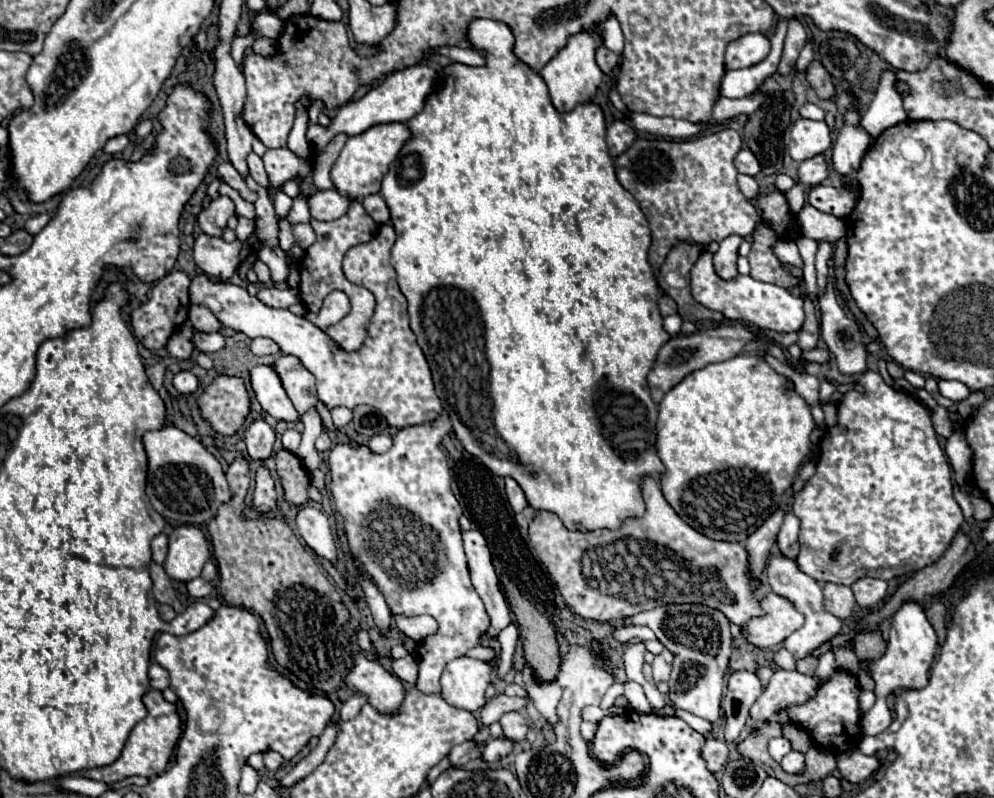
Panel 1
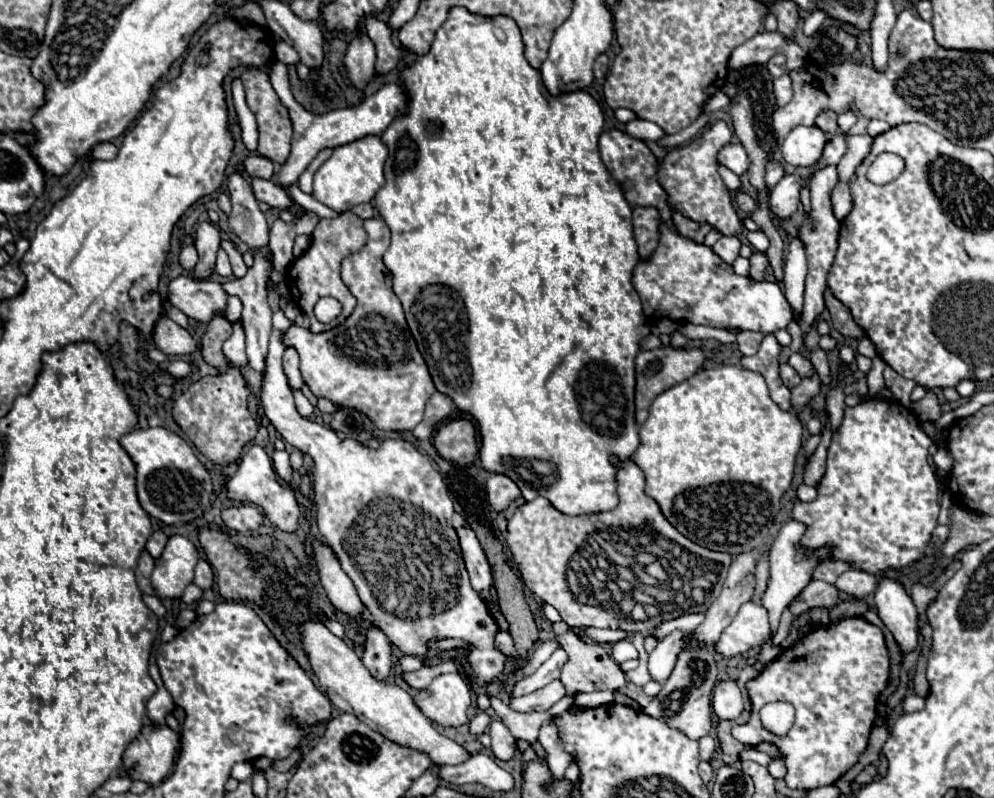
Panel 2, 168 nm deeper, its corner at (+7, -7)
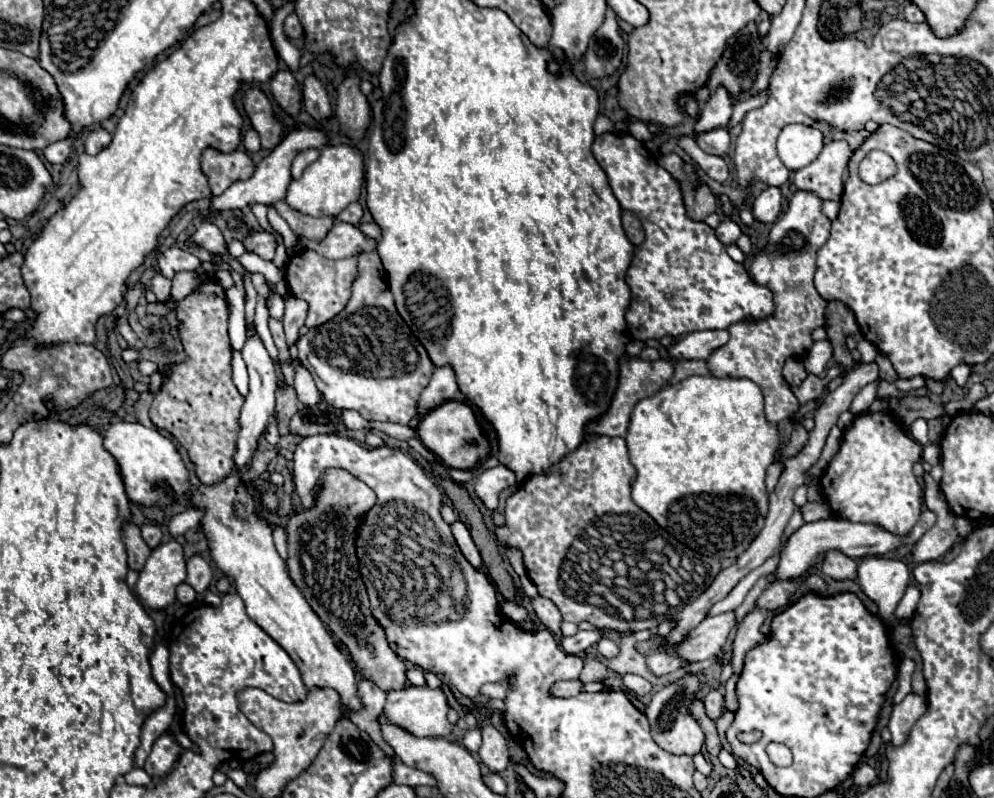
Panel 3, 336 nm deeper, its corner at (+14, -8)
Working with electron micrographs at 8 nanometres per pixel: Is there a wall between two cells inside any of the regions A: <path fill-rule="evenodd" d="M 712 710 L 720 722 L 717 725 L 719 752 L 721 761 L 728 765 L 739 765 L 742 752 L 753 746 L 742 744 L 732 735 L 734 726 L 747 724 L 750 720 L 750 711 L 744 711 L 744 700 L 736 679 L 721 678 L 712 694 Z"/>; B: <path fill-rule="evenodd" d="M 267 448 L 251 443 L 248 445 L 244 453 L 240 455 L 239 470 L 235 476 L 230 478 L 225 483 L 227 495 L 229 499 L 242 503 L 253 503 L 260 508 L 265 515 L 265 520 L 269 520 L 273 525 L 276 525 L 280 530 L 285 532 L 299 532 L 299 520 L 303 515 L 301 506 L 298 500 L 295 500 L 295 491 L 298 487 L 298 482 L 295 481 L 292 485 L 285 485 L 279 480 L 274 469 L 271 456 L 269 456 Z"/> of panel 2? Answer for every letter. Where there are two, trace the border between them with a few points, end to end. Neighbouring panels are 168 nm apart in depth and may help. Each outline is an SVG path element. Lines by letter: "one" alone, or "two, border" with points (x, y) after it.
A: two, border (743, 710), (734, 720), (720, 720)
B: one

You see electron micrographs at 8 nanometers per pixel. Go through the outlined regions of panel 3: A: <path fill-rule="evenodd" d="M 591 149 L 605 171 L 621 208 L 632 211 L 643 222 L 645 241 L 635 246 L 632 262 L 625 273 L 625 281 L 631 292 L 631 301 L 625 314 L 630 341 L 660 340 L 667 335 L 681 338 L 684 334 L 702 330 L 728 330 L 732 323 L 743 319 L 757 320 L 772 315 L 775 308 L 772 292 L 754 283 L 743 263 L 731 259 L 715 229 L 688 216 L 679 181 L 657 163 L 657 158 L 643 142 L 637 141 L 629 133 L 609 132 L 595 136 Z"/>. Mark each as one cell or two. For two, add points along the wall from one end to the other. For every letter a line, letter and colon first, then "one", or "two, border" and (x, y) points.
A: one

